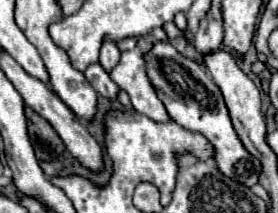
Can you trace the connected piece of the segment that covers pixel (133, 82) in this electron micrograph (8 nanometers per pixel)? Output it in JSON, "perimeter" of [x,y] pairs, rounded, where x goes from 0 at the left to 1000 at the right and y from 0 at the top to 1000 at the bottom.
{"perimeter":[[[496,178],[496,207],[468,244],[439,244],[424,310],[396,338],[396,366],[468,451],[489,526],[532,545],[554,573],[612,573],[583,469],[561,451],[547,385],[532,376],[518,263],[547,235],[540,178]]]}

